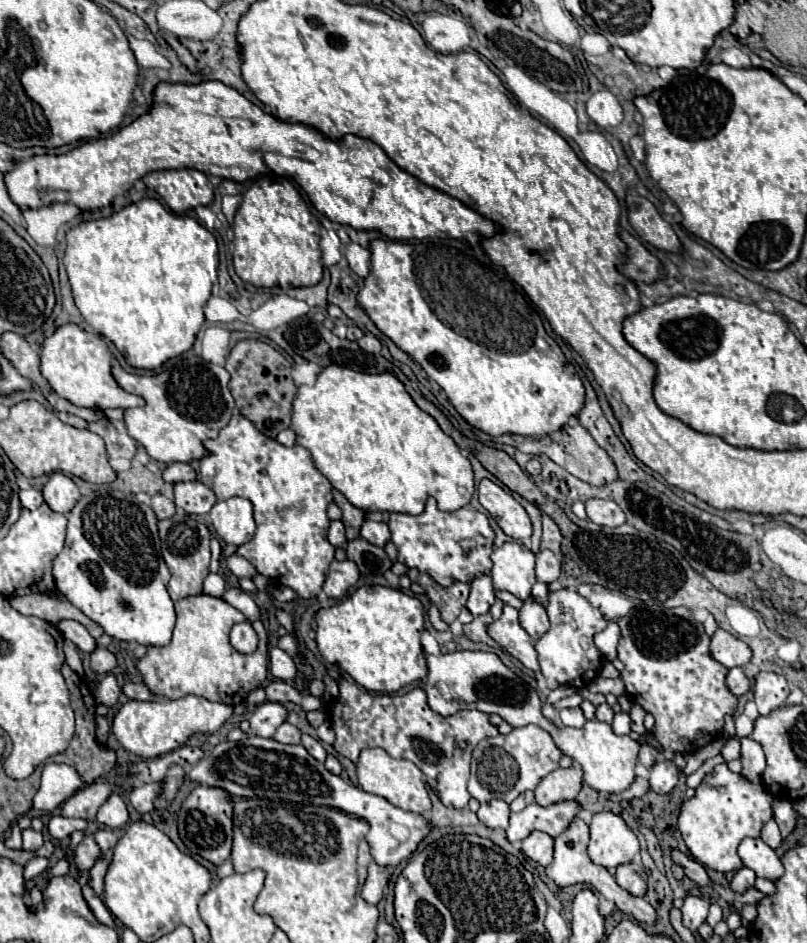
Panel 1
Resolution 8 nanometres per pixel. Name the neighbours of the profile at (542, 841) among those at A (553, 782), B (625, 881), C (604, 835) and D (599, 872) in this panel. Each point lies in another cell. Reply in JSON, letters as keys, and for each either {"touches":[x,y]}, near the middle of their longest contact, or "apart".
{"A":"apart","B":"apart","C":"apart","D":{"touches":[553,855]}}

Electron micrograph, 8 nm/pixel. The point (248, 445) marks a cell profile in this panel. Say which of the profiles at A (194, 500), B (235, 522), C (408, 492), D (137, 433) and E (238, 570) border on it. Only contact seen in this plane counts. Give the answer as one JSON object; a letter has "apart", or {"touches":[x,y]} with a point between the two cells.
{"A":{"touches":[209,488]},"B":{"touches":[252,514]},"C":{"touches":[315,465]},"D":{"touches":[214,438]},"E":{"touches":[247,560]}}

